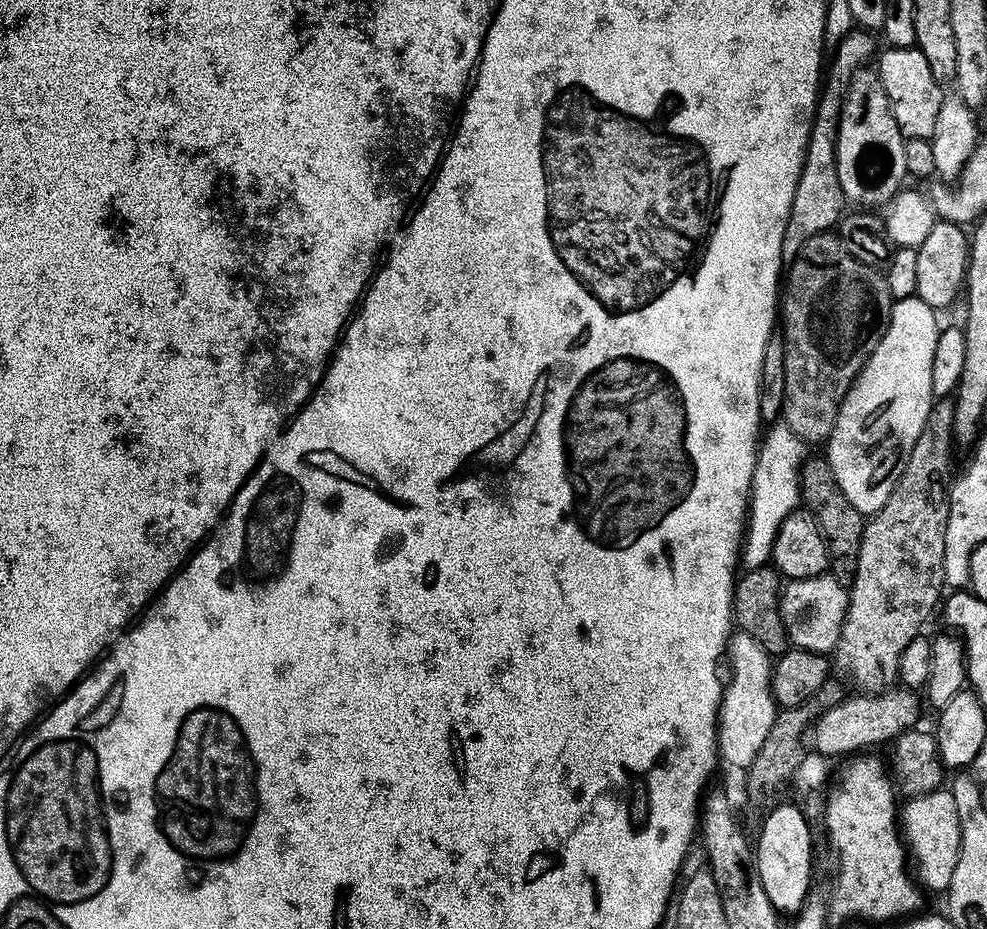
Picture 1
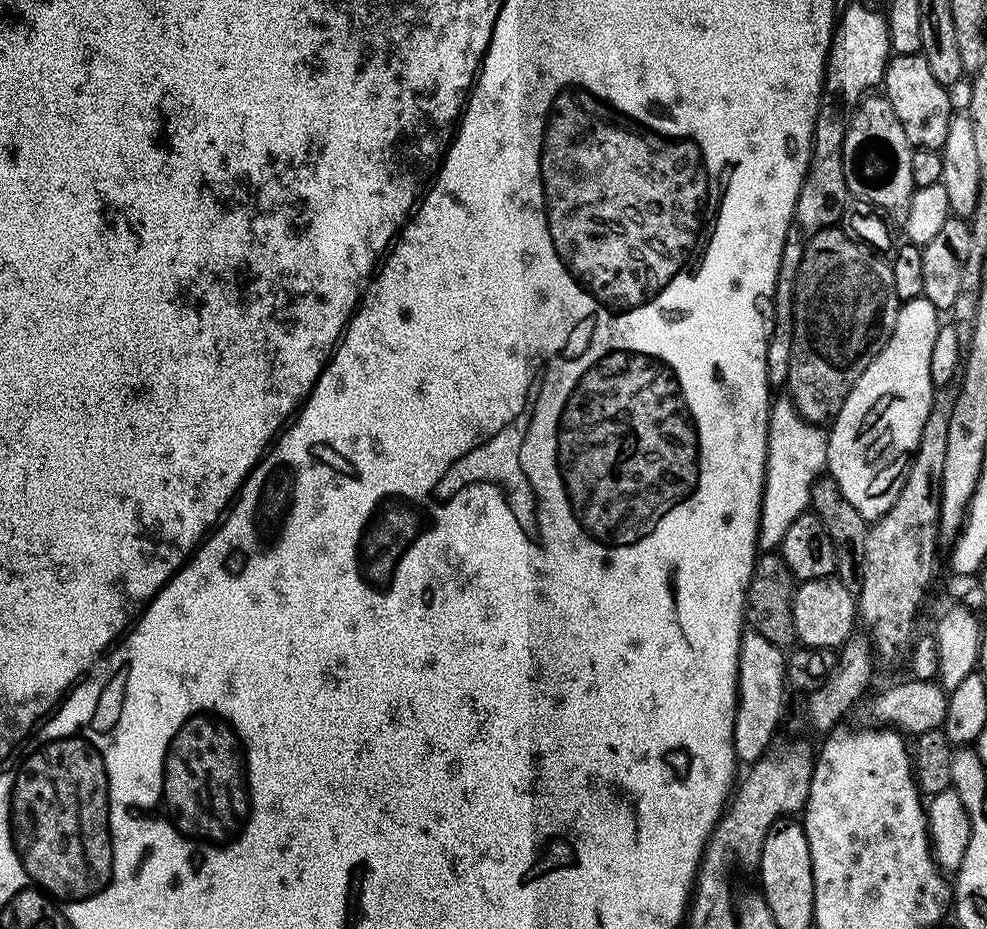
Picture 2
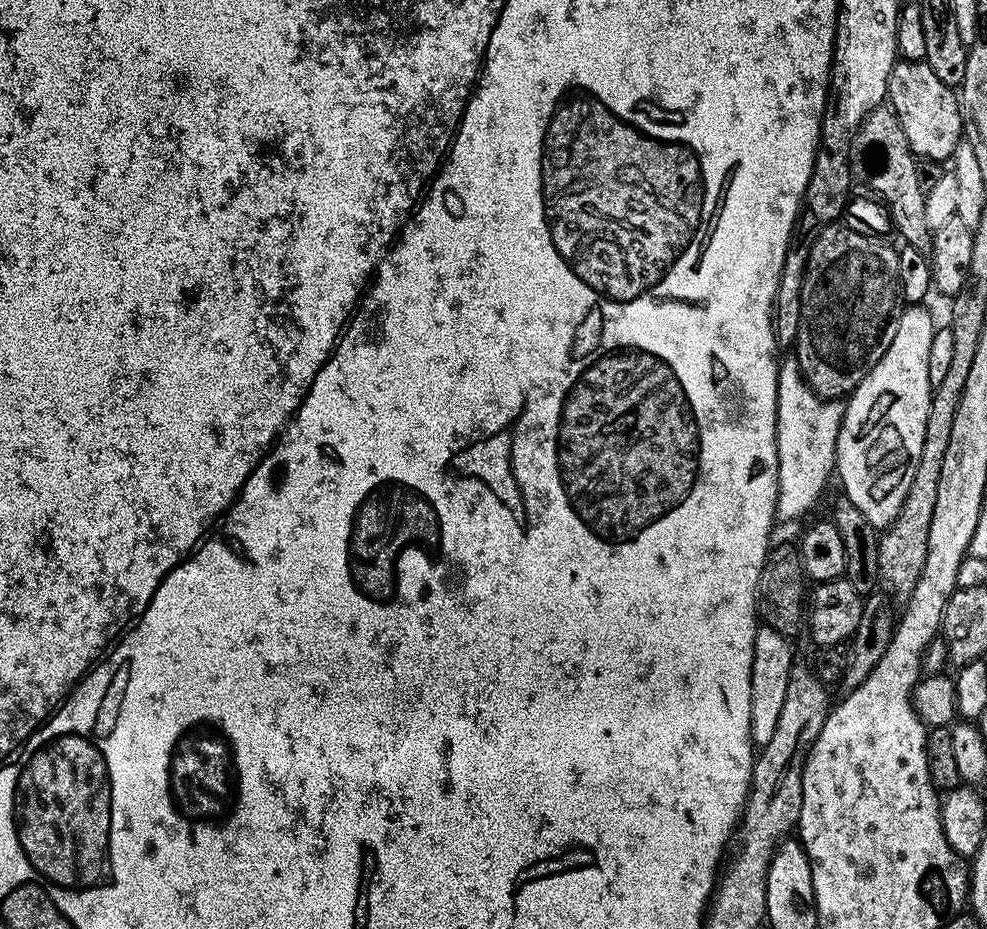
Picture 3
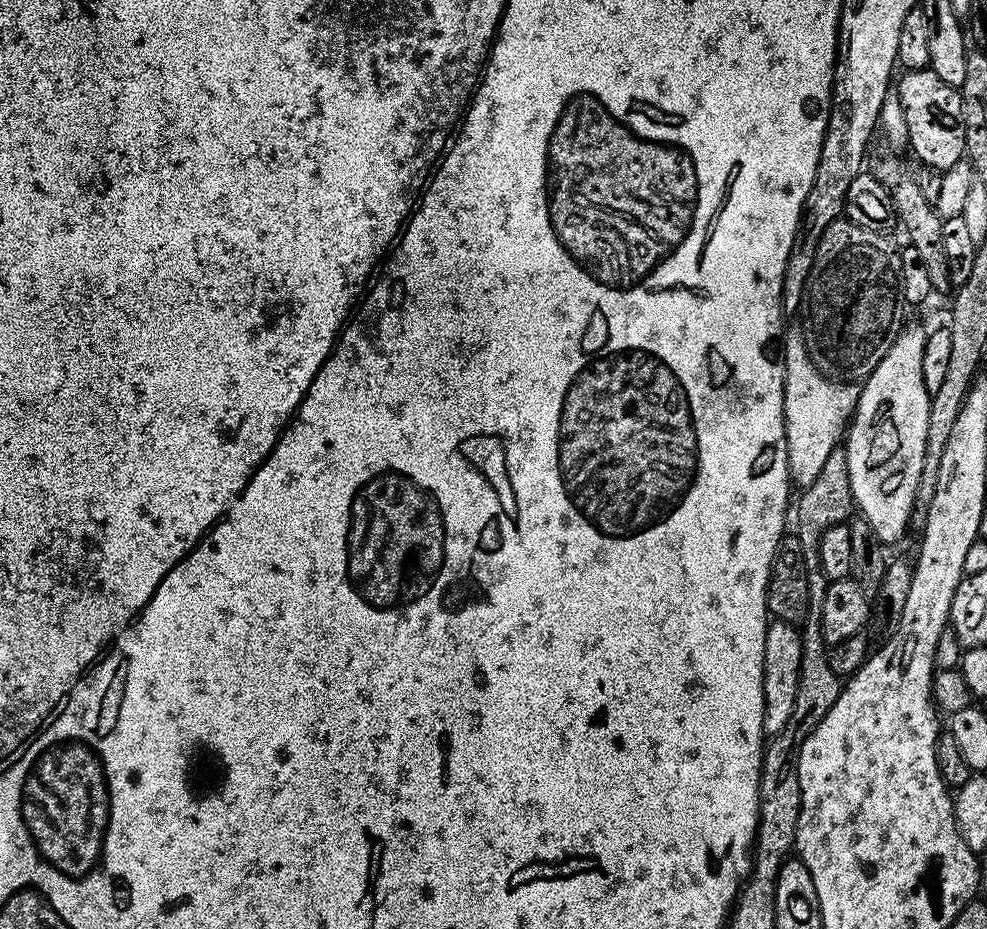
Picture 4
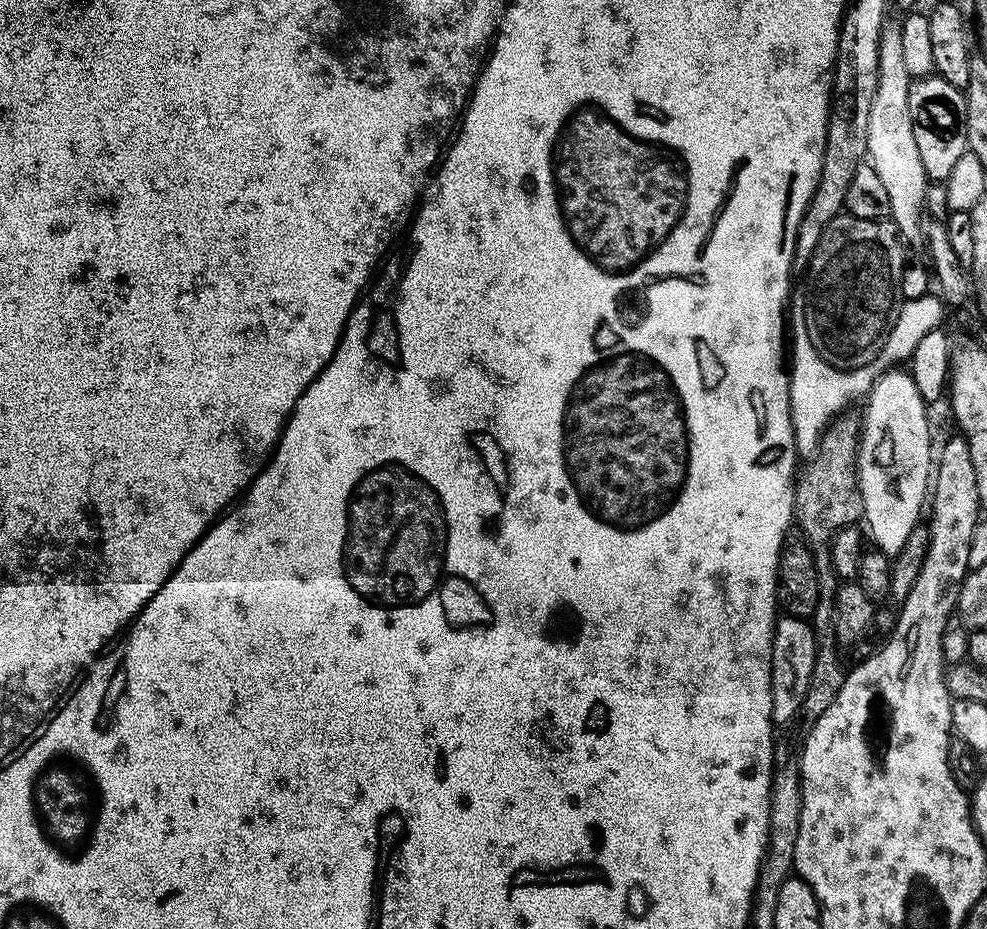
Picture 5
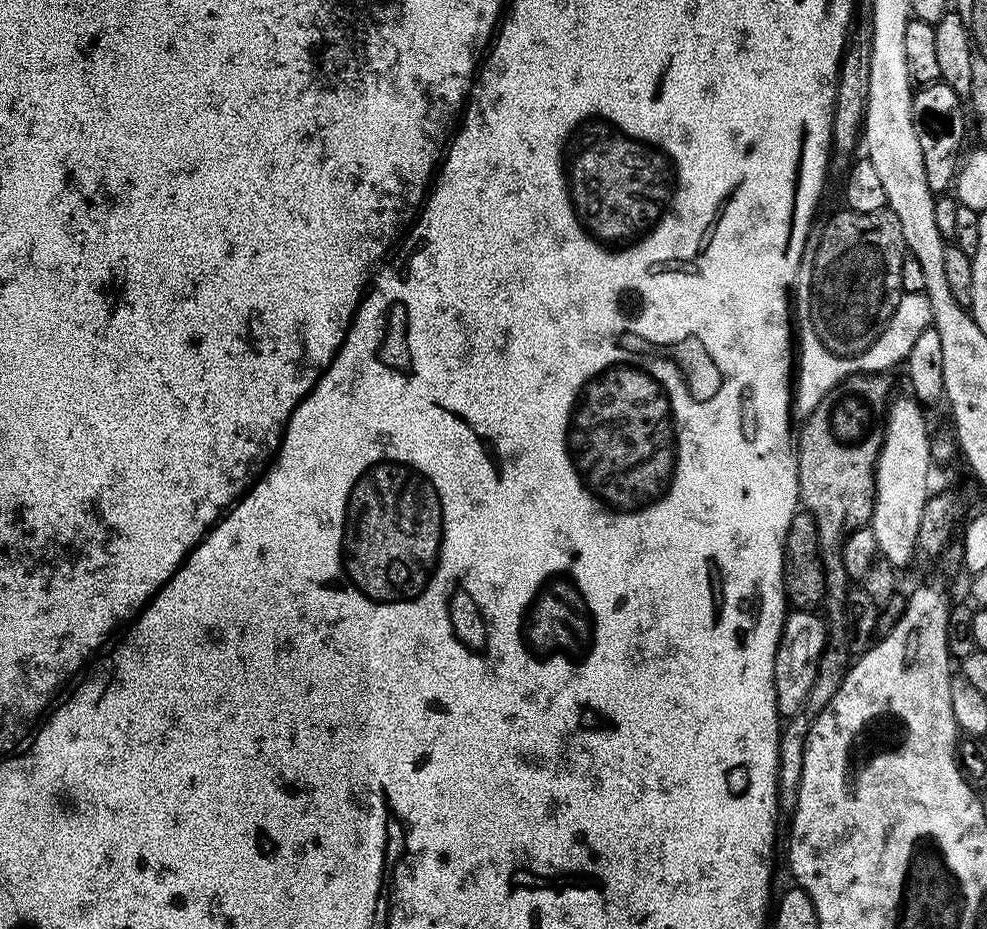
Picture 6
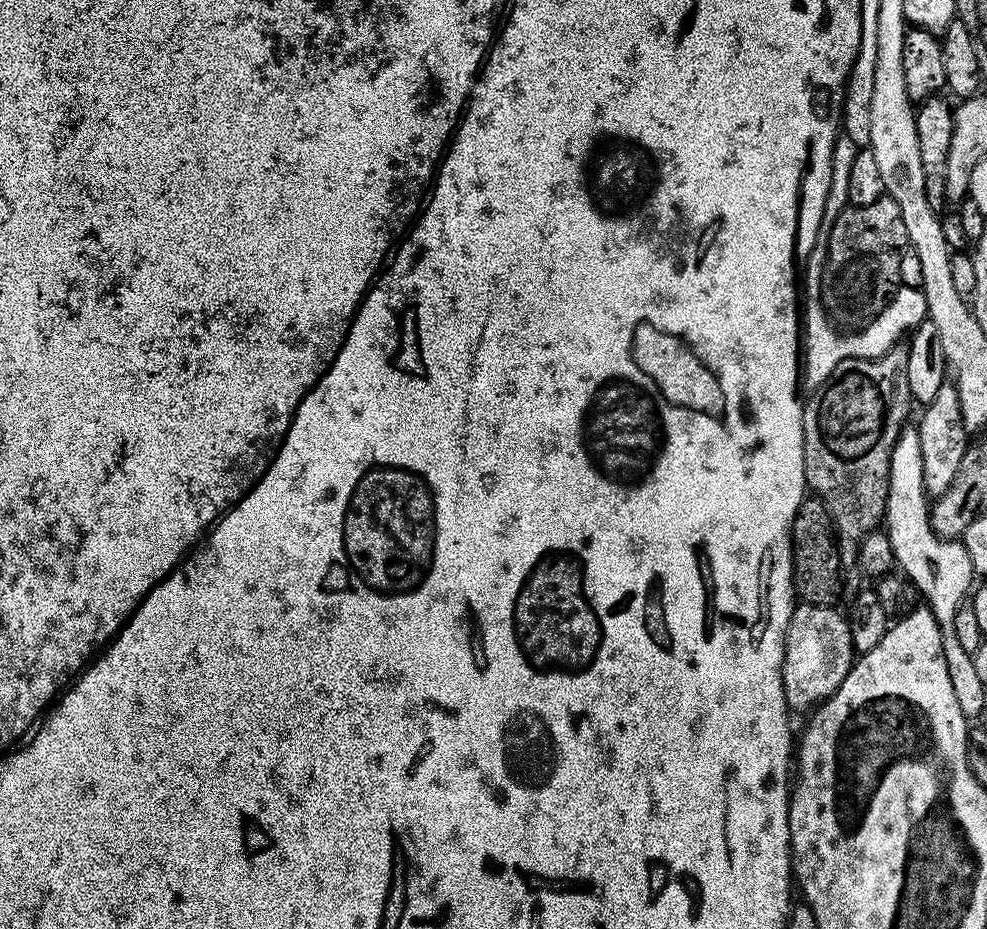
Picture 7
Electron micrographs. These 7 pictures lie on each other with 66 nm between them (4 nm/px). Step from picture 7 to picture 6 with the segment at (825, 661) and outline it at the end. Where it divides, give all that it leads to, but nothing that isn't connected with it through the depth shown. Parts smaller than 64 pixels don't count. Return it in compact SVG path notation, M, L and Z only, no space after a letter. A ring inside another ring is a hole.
M792 610L785 615L774 662L776 705L781 717L791 718L804 709L808 691L816 680L816 667L828 646L828 625L812 610Z

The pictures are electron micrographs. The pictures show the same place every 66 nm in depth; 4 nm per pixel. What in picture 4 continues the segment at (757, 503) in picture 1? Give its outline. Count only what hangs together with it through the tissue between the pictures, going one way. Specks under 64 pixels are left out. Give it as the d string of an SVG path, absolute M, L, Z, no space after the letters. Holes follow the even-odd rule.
M792 322L792 325L787 325L786 331L782 336L782 344L784 340L784 360L782 356L782 367L784 369L784 425L786 426L786 454L788 455L788 475L793 485L797 484L797 489L803 490L809 488L814 482L814 478L818 478L818 474L822 472L822 466L826 466L826 458L830 458L832 452L837 451L838 445L841 443L842 437L845 435L846 429L856 413L858 406L858 398L860 397L861 385L856 382L841 382L824 376L816 367L814 362L809 358L808 351L804 345L804 332L800 329L799 323Z

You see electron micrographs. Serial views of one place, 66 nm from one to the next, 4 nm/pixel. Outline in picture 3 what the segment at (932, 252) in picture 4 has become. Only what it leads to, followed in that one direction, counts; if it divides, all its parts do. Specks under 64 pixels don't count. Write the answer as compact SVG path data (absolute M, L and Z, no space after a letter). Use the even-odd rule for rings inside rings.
M891 107L875 108L864 120L855 134L851 144L851 170L853 179L866 187L871 193L879 196L888 205L892 213L895 231L904 235L903 243L919 252L931 253L933 229L926 222L925 193L918 186L916 173L917 157L912 155L906 142L906 134L902 134L902 126Z

